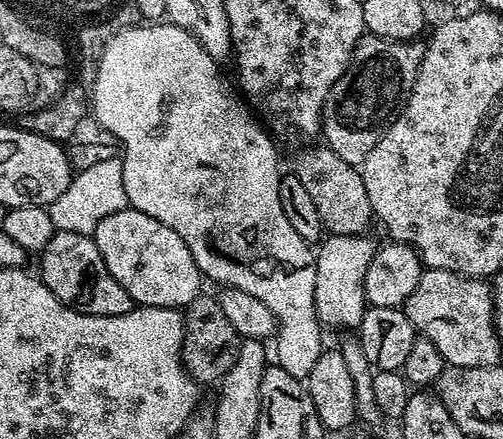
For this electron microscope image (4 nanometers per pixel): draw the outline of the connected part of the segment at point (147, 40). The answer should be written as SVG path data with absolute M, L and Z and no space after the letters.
M171 24L136 25L131 30L117 34L107 44L97 62L98 71L94 74L94 92L92 88L92 114L102 127L112 132L112 136L121 147L124 192L129 209L144 212L160 220L160 224L168 224L168 228L172 228L172 232L176 232L176 236L180 236L180 240L188 244L188 252L192 252L192 260L196 260L198 271L209 281L211 278L212 281L219 282L217 285L222 288L235 286L240 292L248 292L248 296L256 296L260 304L267 306L276 323L277 365L282 366L289 375L304 380L312 372L312 364L316 364L316 360L324 349L324 343L322 343L324 327L316 316L316 264L314 263L316 254L311 243L305 242L294 231L288 216L284 216L284 208L280 208L283 175L278 174L278 150L274 147L275 139L263 129L259 119L252 113L251 107L236 93L235 87L233 85L230 87L222 79L222 74L218 71L219 63L204 50L200 40L190 35L184 28Z

